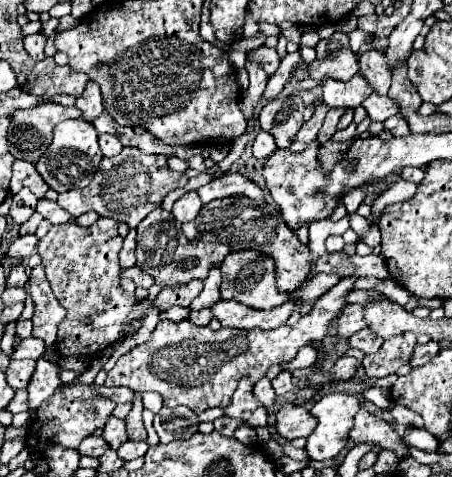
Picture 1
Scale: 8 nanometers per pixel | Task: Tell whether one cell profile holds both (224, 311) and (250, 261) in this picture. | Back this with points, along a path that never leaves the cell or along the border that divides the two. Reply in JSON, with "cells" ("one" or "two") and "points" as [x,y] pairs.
{"cells":"two","points":[[221,299],[236,301],[258,310],[271,310],[291,300]]}

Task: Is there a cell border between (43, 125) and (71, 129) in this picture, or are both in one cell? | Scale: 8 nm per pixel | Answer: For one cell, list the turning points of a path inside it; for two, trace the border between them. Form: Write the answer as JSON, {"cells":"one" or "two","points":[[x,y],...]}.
{"cells":"two","points":[[35,165],[38,163],[38,160],[42,159],[46,150],[50,147],[53,140],[53,131],[58,124],[69,119],[83,119]]}

